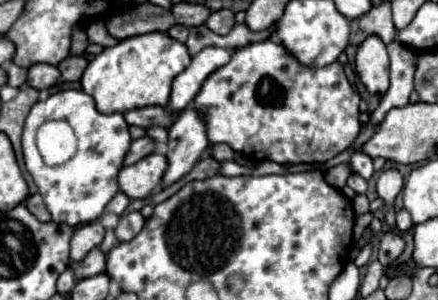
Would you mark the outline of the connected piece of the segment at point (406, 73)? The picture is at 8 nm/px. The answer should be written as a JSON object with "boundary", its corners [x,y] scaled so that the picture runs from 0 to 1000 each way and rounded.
{"boundary":[[[897,137],[888,157],[893,190],[893,283],[879,323],[870,323],[865,357],[847,383],[842,410],[861,417],[874,403],[888,363],[920,357],[934,343],[934,317],[943,310],[943,243],[947,243],[947,197],[943,177],[929,170],[911,137]]]}

